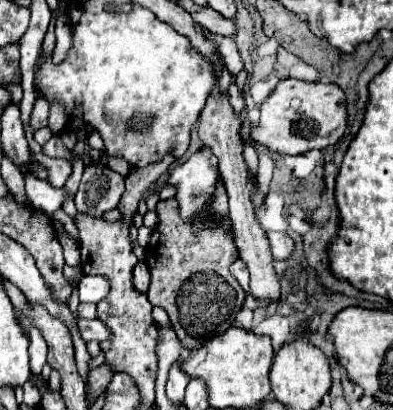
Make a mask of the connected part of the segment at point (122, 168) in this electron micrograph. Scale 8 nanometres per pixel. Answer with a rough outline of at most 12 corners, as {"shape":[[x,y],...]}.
{"shape":[[106,155],[101,159],[103,165],[123,177],[130,172],[129,164],[122,158]]}

